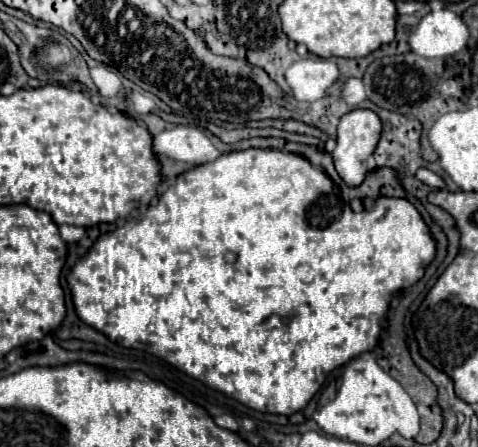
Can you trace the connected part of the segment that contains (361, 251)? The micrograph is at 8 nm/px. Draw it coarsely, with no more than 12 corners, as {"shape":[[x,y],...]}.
{"shape":[[305,157],[181,173],[79,319],[293,415],[435,241]]}

